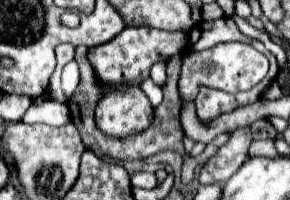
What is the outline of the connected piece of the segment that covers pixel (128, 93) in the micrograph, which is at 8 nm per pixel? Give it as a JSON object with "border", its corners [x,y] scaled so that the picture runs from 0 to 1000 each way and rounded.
{"border":[[[431,140],[410,160],[376,220],[348,220],[334,240],[307,240],[307,310],[355,450],[348,500],[328,540],[328,620],[376,690],[445,690],[486,670],[528,620],[528,530],[500,460],[486,450],[486,410],[514,390],[514,350],[534,310],[576,310],[590,280],[617,280],[638,260],[652,220],[652,180],[638,160],[569,160],[528,140]]]}

